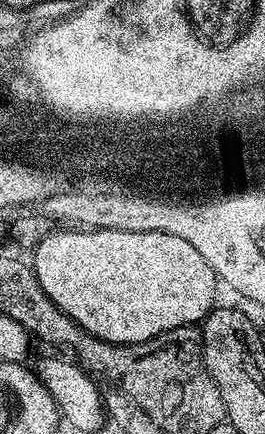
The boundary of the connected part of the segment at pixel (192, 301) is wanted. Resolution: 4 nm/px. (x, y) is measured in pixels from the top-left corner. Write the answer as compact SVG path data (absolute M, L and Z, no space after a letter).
M64 227L59 231L49 233L46 239L42 239L42 243L36 245L34 250L36 258L31 258L30 264L36 270L38 283L47 297L69 319L75 321L80 328L85 329L86 332L98 339L109 341L111 345L133 345L149 341L174 327L196 325L203 322L217 304L216 285L218 286L218 278L208 270L206 259L202 259L202 255L198 255L198 251L194 251L194 247L190 247L190 243L186 243L186 239L182 239L178 235L159 233L158 231L114 231L113 229L81 229L79 227Z

